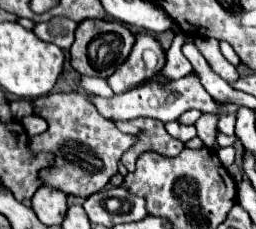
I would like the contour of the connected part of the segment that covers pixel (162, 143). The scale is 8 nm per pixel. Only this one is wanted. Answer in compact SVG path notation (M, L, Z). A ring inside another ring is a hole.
M139 117L132 121L116 121L116 127L126 135L136 137L134 145L122 155L122 163L130 173L136 169L136 159L146 151L174 157L184 149L184 143L170 137L164 123L156 119Z

